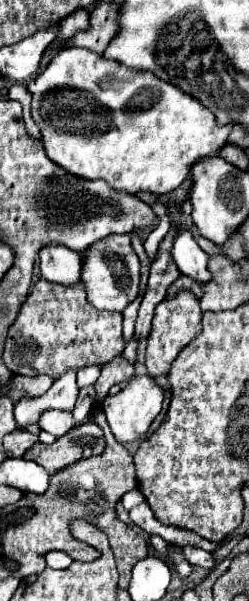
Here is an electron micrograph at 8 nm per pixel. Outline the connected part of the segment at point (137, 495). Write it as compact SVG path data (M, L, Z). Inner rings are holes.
M132 489L132 491L128 491L128 493L122 495L122 505L124 505L124 509L132 509L132 507L144 503L144 501L146 501L146 499L144 499L144 495L142 495L140 489Z

